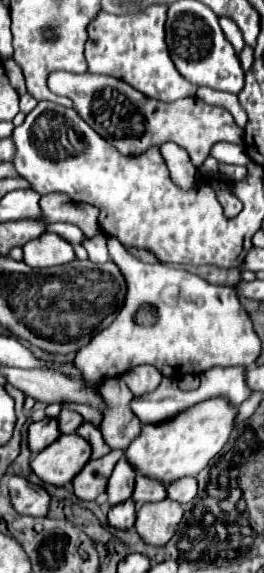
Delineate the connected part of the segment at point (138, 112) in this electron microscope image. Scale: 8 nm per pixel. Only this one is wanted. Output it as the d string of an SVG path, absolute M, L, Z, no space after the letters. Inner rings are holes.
M53 71L47 81L49 89L55 95L69 97L75 105L75 111L121 155L137 157L149 147L161 147L163 143L173 141L189 153L195 167L201 167L215 143L229 139L233 139L229 143L243 143L243 129L233 121L231 113L227 109L207 105L199 97L185 97L173 103L163 103L145 97L121 79L95 73L77 75L67 71Z

